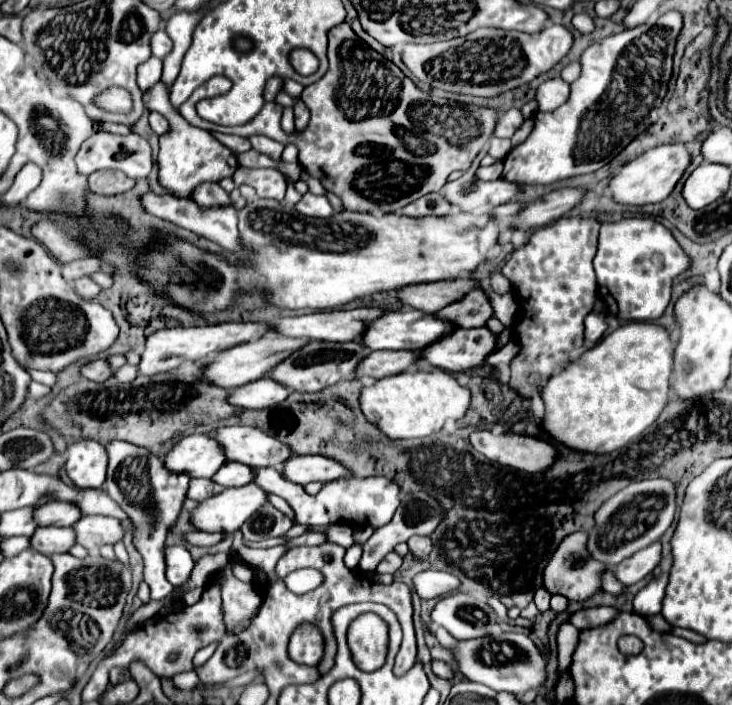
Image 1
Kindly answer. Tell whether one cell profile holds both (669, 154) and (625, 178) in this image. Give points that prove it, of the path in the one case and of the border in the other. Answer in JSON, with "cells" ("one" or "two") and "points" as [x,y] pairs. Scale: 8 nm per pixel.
{"cells":"one","points":[[647,169]]}

